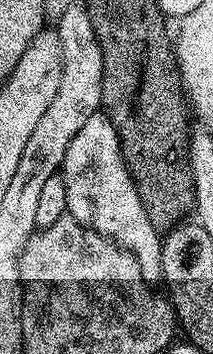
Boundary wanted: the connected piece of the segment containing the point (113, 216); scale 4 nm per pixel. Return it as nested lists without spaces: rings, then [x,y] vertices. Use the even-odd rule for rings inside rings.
[[[99,111],[91,119],[87,119],[87,123],[83,123],[79,130],[79,135],[71,139],[59,173],[65,179],[68,216],[111,238],[116,245],[131,251],[143,271],[145,280],[150,283],[160,282],[163,277],[163,237],[153,226],[151,219],[147,219],[147,211],[143,211],[139,191],[121,154],[119,135],[104,112]]]

